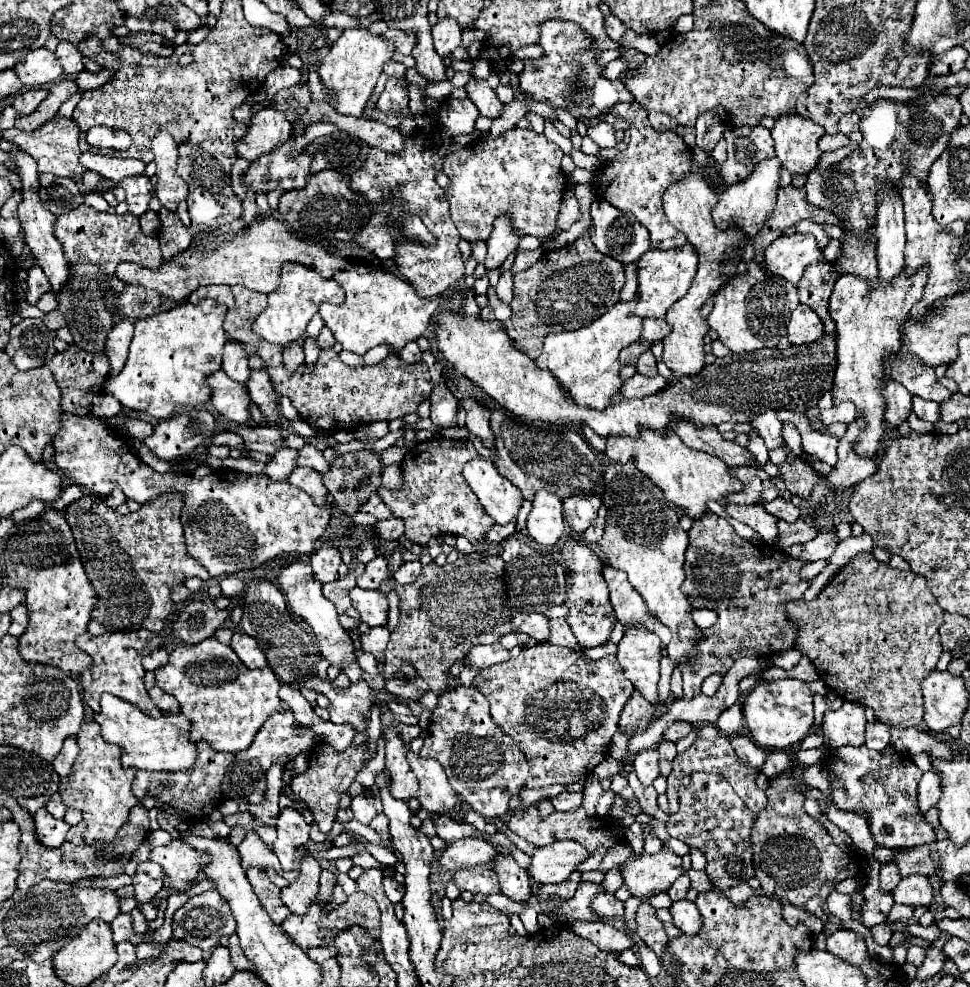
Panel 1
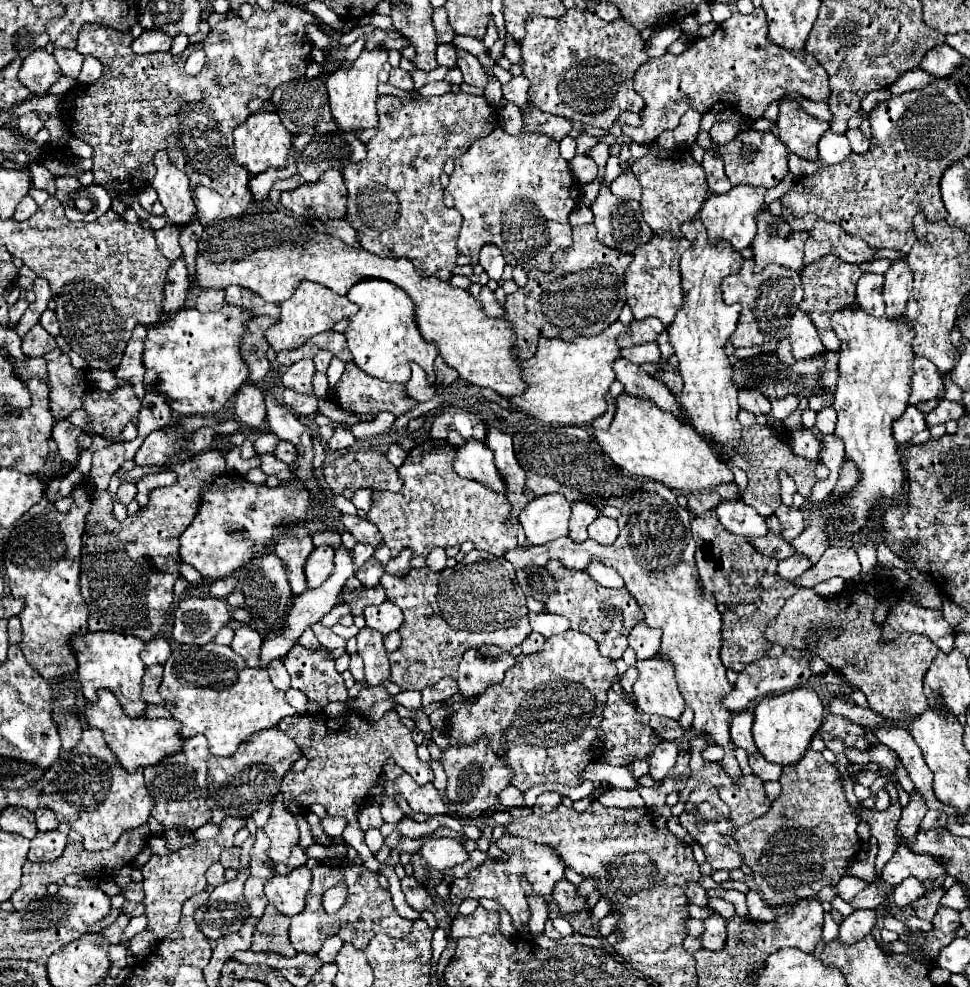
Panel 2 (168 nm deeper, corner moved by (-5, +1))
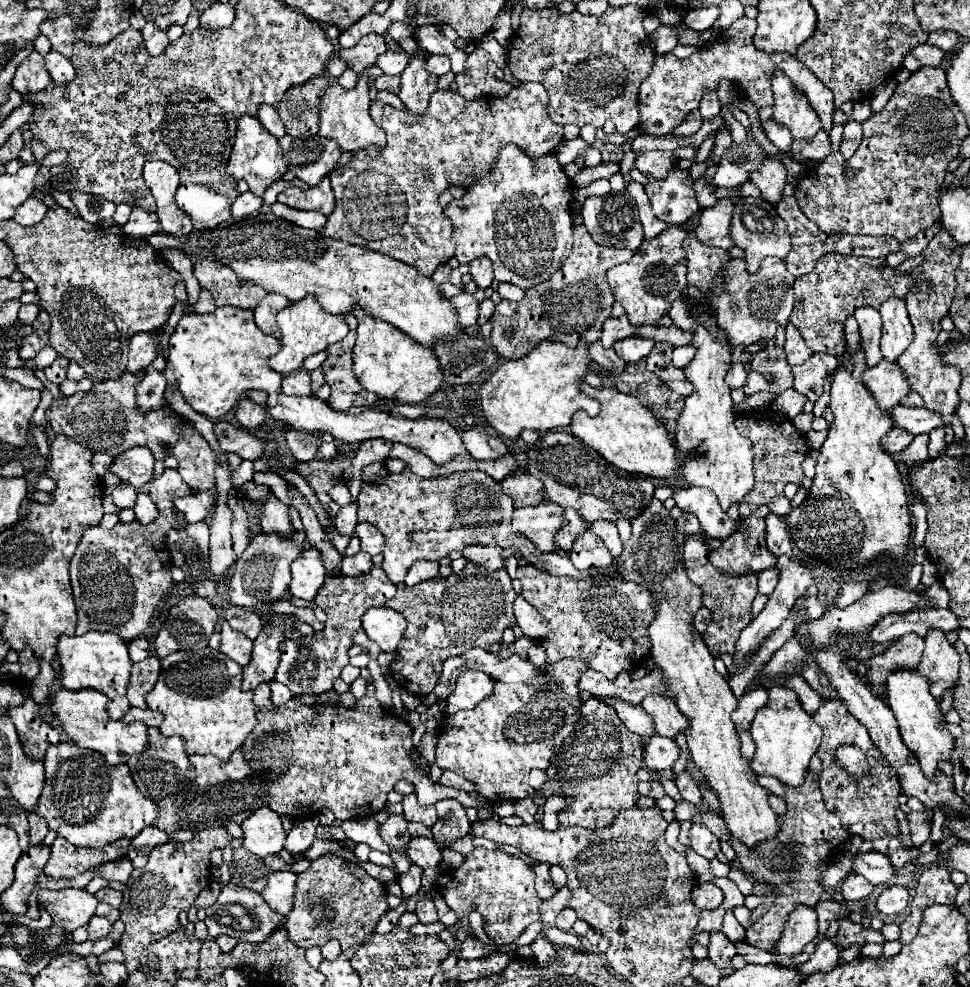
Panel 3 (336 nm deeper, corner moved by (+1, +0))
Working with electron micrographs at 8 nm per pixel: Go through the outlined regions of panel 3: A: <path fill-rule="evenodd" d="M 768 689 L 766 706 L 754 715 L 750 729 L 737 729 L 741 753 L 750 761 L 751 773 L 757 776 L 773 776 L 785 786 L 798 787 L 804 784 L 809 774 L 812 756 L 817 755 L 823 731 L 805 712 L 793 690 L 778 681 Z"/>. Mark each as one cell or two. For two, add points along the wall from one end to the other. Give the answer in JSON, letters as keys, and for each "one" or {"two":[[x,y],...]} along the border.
{"A":{"two":[[749,729],[755,744],[755,750],[750,761]]}}

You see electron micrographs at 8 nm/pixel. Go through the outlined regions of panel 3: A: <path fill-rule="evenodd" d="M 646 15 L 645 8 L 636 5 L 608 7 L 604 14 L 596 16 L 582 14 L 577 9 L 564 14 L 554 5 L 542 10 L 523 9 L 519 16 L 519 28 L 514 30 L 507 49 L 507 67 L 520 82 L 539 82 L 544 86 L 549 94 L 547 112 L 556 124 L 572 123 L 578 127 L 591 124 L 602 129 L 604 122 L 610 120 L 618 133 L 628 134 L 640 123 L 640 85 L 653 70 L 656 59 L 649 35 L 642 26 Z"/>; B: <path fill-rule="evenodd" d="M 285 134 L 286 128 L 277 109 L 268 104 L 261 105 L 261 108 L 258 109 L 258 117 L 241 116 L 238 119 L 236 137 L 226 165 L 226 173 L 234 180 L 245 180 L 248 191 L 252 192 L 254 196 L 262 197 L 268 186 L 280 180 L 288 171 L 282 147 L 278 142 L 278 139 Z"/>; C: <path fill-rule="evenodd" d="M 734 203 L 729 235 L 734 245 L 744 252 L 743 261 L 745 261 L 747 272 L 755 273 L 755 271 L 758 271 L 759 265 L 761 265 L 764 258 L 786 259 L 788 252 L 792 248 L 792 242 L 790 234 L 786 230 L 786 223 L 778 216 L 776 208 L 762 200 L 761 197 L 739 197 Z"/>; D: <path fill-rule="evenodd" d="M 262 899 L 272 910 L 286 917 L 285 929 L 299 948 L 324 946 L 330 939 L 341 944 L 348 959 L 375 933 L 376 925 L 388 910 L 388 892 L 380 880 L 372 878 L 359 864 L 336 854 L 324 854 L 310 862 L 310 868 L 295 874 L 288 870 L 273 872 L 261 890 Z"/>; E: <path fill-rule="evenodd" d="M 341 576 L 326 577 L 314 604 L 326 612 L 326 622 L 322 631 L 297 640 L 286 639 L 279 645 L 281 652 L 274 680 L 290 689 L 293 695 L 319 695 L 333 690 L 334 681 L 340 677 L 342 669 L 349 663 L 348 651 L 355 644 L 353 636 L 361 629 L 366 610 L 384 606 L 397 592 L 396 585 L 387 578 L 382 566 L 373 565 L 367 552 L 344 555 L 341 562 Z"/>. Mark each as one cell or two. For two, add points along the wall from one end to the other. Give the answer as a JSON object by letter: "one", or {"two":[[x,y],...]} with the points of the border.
{"A":"one","B":{"two":[[257,117],[266,128],[277,139]]},"C":"one","D":{"two":[[297,875],[292,907],[284,916]]},"E":{"two":[[372,564],[368,570],[356,576],[342,575]]}}

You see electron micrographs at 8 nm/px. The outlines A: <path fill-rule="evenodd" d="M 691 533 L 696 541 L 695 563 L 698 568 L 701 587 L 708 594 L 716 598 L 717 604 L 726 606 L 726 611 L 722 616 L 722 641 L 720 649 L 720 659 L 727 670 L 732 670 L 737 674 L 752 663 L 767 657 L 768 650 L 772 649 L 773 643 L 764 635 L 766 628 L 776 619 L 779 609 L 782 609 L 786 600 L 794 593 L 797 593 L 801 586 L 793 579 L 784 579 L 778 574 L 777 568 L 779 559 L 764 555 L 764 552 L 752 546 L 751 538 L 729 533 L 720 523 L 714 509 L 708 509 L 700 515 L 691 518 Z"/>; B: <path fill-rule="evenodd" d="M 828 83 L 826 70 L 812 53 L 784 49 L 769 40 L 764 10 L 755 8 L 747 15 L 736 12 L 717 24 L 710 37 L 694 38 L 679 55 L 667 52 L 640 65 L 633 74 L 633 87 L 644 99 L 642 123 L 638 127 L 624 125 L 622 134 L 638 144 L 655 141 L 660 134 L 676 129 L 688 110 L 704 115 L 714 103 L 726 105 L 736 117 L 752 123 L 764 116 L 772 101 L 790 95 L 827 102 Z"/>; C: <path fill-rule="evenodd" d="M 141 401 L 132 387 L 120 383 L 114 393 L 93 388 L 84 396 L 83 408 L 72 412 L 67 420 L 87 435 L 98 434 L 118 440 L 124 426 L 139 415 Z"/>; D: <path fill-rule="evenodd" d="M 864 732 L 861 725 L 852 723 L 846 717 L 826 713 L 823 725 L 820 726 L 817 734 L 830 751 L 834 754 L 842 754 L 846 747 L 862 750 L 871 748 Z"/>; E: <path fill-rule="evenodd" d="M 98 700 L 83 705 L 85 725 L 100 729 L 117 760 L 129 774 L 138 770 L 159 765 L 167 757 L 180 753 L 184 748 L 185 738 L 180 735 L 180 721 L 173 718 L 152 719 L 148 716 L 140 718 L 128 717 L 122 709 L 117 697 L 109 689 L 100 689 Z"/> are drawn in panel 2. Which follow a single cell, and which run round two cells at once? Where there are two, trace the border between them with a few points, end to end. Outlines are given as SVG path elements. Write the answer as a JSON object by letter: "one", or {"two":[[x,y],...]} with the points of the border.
{"A":"one","B":"one","C":{"two":[[83,408],[89,417],[94,433]]},"D":"one","E":"one"}

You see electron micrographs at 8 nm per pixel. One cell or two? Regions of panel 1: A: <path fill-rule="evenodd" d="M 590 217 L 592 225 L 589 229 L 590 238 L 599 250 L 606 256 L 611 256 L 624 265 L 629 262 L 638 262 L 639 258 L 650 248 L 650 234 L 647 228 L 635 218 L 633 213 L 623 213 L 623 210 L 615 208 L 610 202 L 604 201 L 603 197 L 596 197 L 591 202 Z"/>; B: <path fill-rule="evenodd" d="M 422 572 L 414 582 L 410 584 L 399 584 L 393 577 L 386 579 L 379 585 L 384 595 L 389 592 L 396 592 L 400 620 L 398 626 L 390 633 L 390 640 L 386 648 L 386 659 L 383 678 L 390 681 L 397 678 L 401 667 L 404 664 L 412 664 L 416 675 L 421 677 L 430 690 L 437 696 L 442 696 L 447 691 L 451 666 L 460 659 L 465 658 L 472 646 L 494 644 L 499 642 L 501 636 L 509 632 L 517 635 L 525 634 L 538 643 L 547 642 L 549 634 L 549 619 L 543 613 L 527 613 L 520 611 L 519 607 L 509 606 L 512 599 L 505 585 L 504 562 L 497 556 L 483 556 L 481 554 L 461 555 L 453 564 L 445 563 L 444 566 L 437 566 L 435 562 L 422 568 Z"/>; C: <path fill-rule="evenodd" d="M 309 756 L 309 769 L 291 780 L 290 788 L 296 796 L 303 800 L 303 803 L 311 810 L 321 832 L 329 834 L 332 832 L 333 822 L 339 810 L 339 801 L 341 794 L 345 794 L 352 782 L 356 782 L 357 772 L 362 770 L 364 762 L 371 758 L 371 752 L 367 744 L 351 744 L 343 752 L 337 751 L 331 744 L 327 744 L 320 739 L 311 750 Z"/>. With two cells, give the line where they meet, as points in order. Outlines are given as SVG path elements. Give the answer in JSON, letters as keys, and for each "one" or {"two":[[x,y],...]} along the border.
{"A":"one","B":"one","C":"one"}

